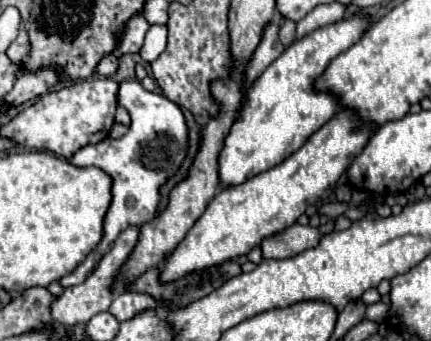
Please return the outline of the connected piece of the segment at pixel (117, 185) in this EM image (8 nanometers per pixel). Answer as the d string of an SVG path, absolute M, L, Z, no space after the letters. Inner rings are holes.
M126 79L118 87L118 105L122 105L132 119L128 133L120 139L108 137L96 145L86 145L78 149L70 159L70 163L76 167L98 167L112 177L112 203L104 217L102 241L98 243L96 249L88 253L88 257L72 273L60 279L64 287L82 283L90 275L92 267L96 265L94 261L88 259L98 255L102 257L112 247L120 231L124 231L130 225L142 227L144 223L150 223L156 217L158 203L162 199L160 187L170 177L176 175L176 171L180 169L188 153L188 123L182 109L174 101L166 99L164 95L146 91L140 85L140 81Z

